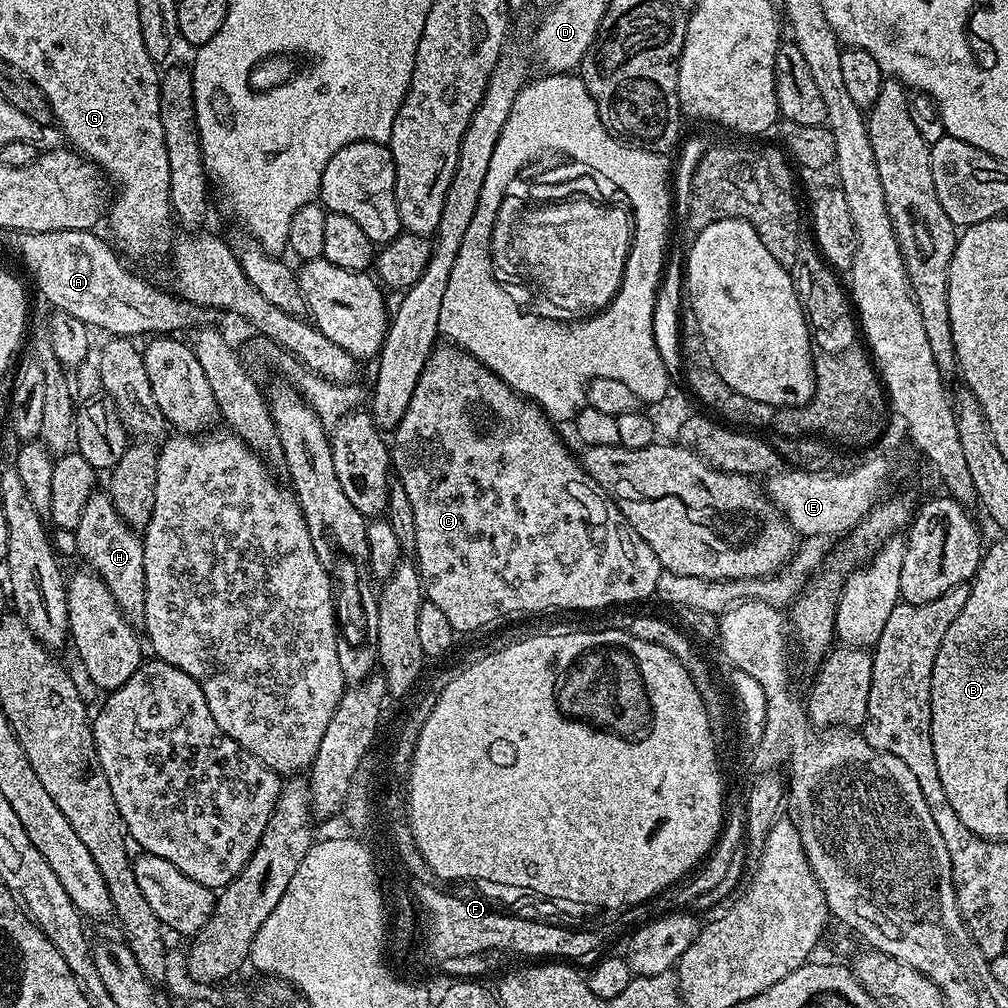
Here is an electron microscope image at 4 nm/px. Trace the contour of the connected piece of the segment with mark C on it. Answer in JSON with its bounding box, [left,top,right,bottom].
[390,342,662,634]

